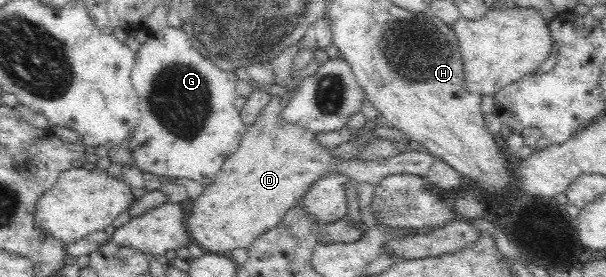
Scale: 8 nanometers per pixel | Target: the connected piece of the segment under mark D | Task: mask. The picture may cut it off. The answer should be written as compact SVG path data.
M289 79L289 85L284 96L272 96L271 100L264 106L258 119L247 126L246 133L242 136L238 149L223 163L219 176L213 183L204 188L202 195L193 201L192 210L188 215L188 233L194 237L197 245L205 252L229 255L233 249L246 249L259 235L276 227L284 214L298 204L299 199L308 189L320 179L322 175L337 171L348 177L354 184L366 182L372 186L388 175L410 174L427 176L430 166L436 159L434 155L426 151L400 152L396 155L377 160L361 160L358 158L344 160L334 157L332 152L325 146L316 142L316 132L308 128L300 128L298 124L282 120L282 109L288 105L288 101L294 97L296 87L300 80Z

